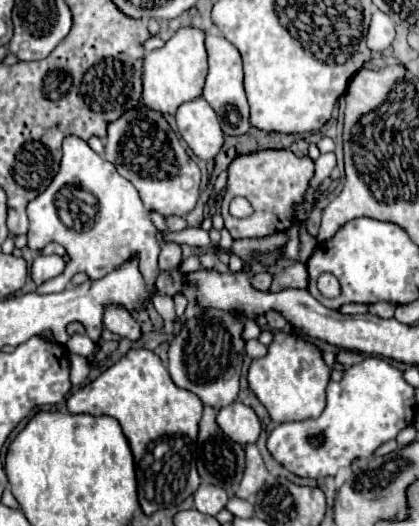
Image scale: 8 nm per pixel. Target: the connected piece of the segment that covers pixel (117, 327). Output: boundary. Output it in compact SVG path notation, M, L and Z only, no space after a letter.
M106 306L106 314L104 314L104 326L120 336L120 338L128 338L128 340L138 340L142 336L140 324L122 308L116 306Z

